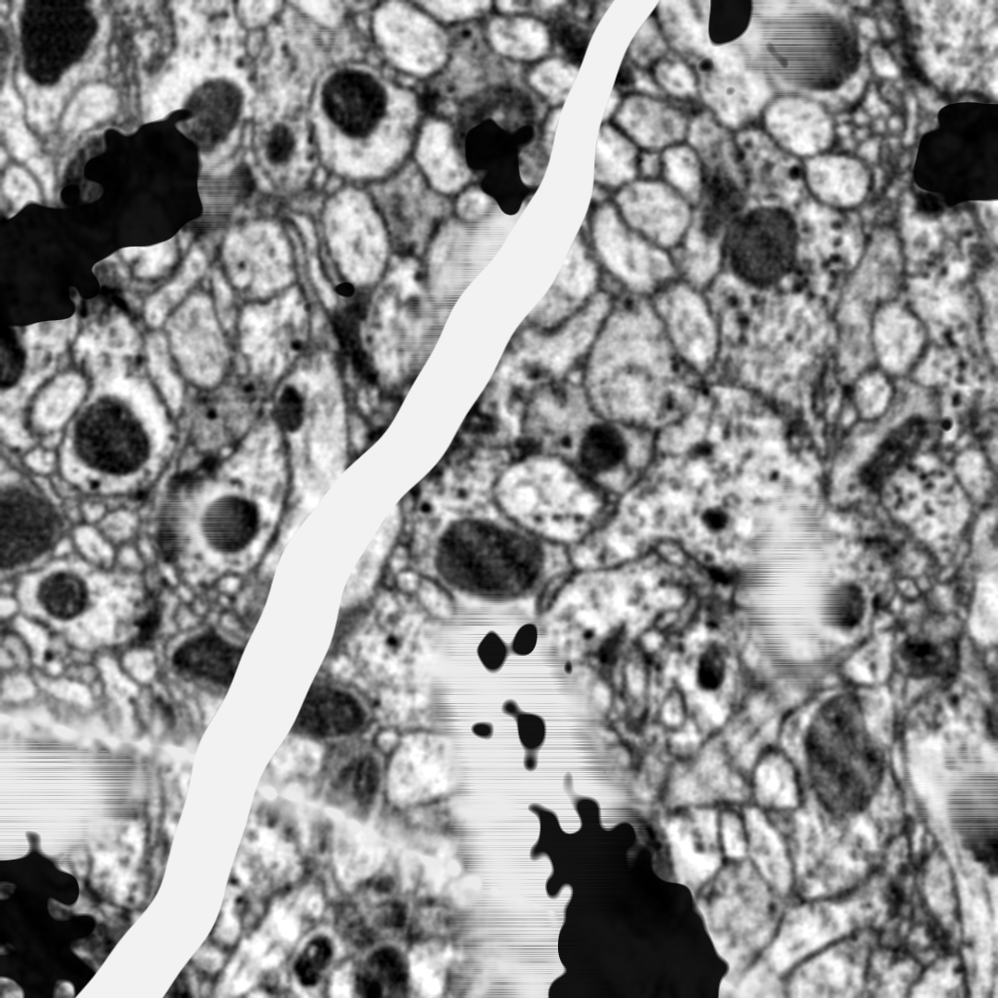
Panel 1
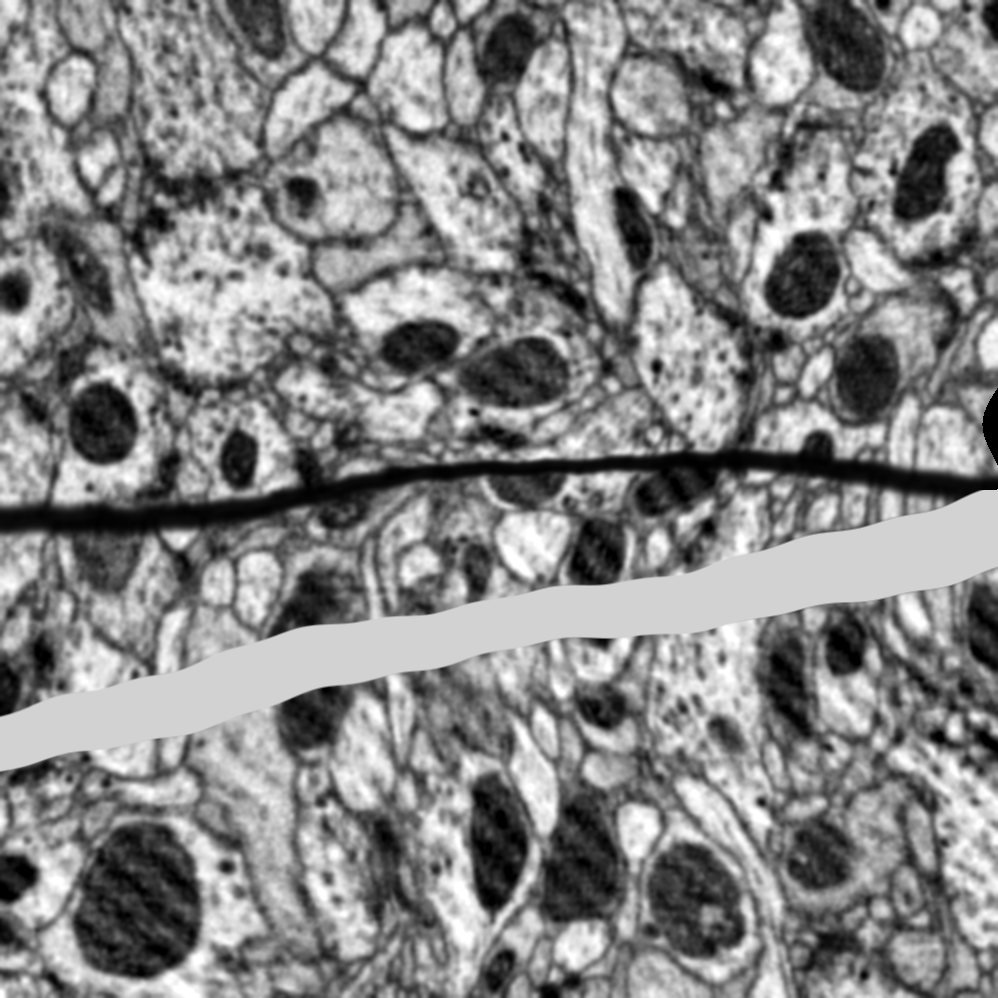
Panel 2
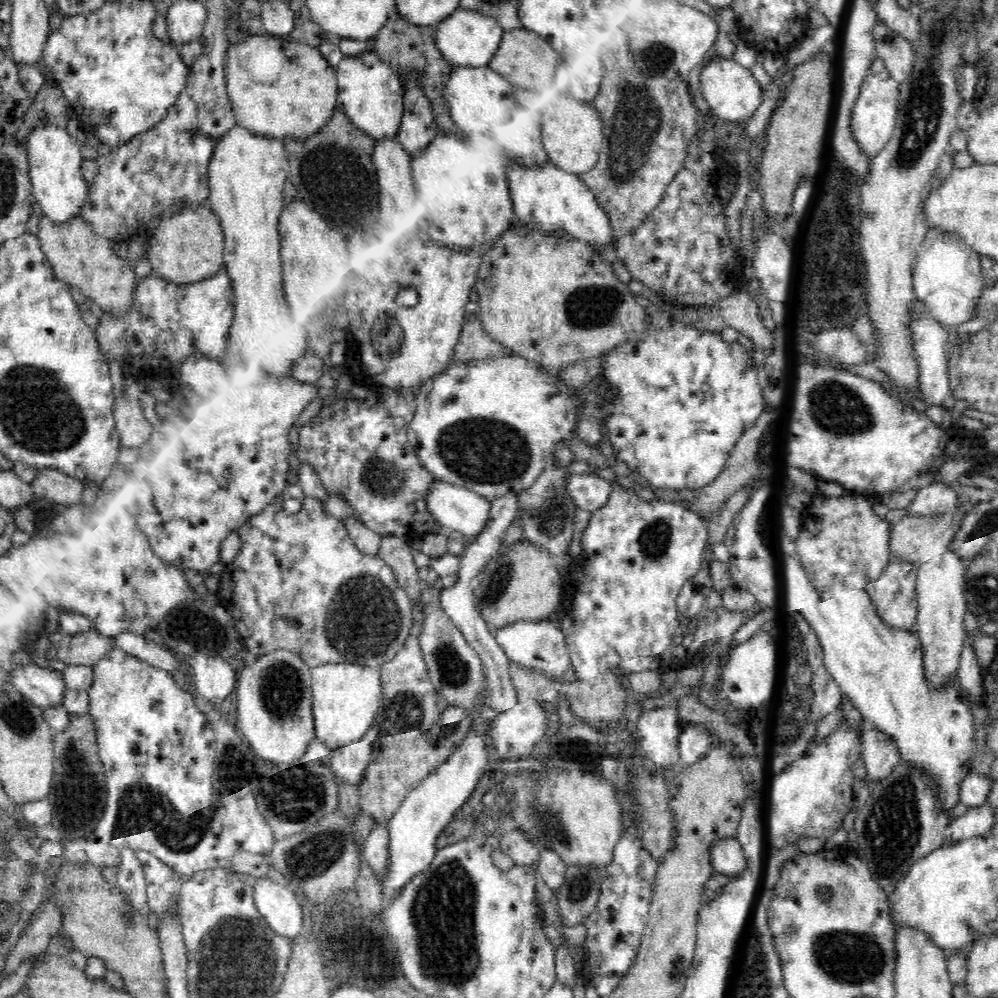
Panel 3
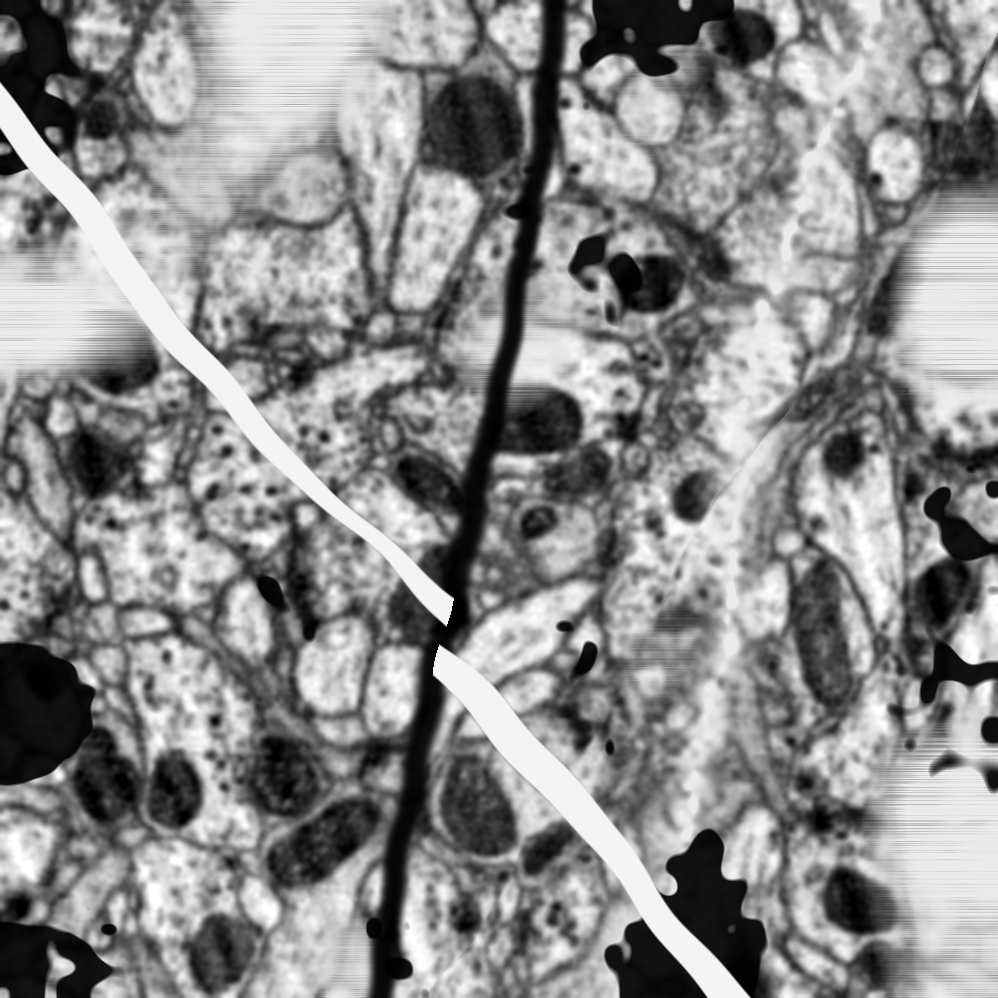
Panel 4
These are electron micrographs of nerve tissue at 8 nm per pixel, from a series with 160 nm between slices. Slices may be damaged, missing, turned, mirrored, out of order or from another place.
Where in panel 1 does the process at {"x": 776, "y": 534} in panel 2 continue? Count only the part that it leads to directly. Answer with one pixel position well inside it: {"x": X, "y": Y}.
{"x": 79, "y": 698}

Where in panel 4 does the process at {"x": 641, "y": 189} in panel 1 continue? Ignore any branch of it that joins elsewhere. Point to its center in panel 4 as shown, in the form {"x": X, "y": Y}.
{"x": 652, "y": 108}

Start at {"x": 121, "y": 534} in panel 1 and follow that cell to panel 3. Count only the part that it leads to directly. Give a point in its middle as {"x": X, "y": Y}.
{"x": 53, "y": 486}

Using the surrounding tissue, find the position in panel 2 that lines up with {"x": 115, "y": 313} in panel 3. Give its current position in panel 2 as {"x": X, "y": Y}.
{"x": 736, "y": 180}

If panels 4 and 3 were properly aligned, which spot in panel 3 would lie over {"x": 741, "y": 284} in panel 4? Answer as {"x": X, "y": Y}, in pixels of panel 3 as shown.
{"x": 678, "y": 307}

